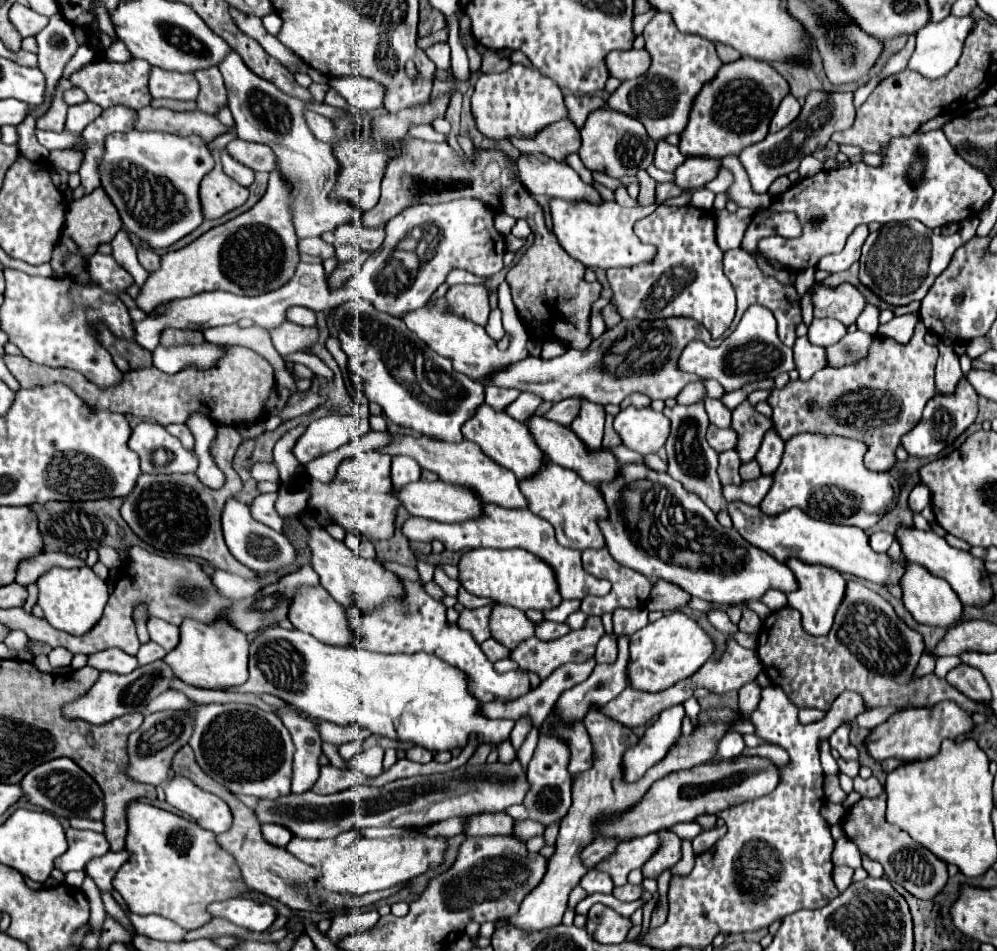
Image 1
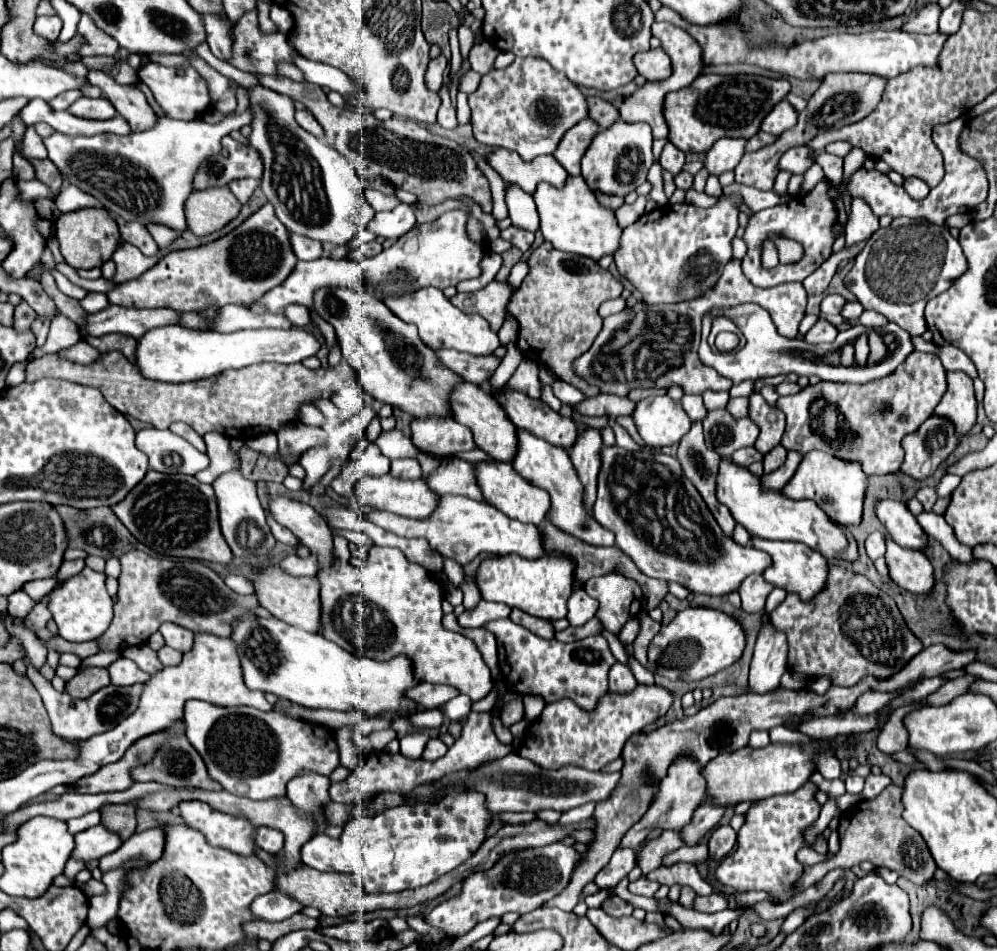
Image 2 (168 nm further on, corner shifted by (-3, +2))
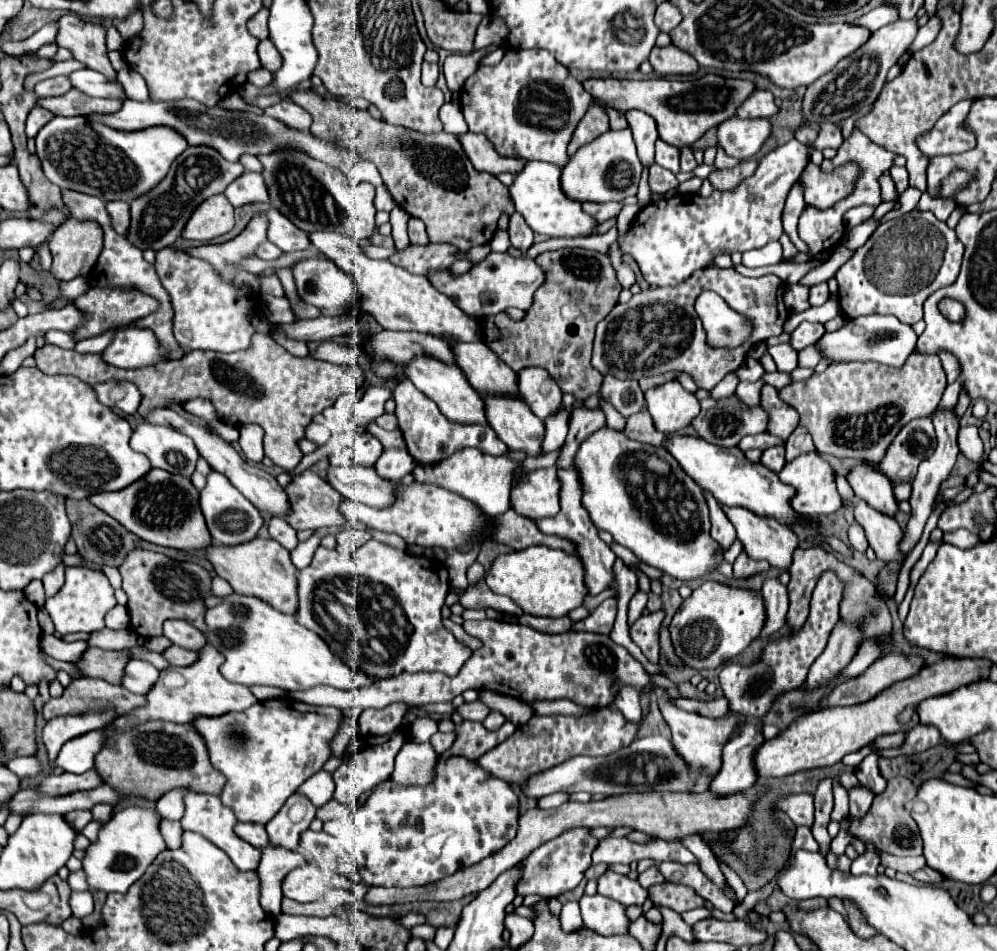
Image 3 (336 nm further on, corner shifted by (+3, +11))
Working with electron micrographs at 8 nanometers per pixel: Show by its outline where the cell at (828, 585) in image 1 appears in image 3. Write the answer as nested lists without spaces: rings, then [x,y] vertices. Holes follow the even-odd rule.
[[[721,505],[721,509],[727,515],[727,519],[733,523],[733,527],[737,531],[737,539],[741,541],[741,545],[749,557],[767,559],[773,567],[779,567],[779,569],[787,569],[791,565],[791,557],[793,557],[793,551],[797,549],[799,541],[797,541],[797,535],[787,525],[783,525],[771,517],[759,517],[757,513],[747,513],[747,509],[735,509],[735,507],[727,507],[727,505]]]

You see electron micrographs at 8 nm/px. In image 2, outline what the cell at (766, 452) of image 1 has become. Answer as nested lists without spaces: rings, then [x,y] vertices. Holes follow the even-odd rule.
[[[779,444],[779,446],[775,446],[765,458],[763,458],[763,466],[765,466],[765,472],[773,472],[773,470],[777,470],[783,462],[785,462],[785,456],[787,456],[787,450]]]

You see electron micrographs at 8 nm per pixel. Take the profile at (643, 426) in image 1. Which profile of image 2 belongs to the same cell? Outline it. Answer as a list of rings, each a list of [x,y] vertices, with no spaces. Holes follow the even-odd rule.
[[[649,396],[639,400],[631,414],[643,442],[653,448],[677,444],[687,434],[691,420],[669,396]]]

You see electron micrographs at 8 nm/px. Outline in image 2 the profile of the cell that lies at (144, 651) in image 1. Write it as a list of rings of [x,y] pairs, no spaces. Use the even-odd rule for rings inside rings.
[[[163,646],[161,650],[157,650],[157,656],[163,662],[163,666],[175,666],[175,664],[181,662],[183,654],[177,652],[177,650],[173,650],[173,648],[169,648],[169,646]]]

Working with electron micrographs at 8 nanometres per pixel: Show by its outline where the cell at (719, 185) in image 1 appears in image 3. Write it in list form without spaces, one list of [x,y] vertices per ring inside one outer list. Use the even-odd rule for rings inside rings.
[[[721,149],[717,151],[717,159],[715,159],[715,167],[717,167],[717,169],[731,169],[731,167],[735,167],[737,163],[739,163],[739,161],[737,161],[735,157],[723,153]]]

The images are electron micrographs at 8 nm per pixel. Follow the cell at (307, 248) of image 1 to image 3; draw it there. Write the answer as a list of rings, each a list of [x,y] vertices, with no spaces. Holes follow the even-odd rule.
[[[271,207],[267,211],[267,219],[269,219],[269,229],[267,229],[267,239],[277,245],[281,251],[289,253],[289,251],[303,251],[311,247],[309,235],[305,231],[301,231],[299,227],[295,227],[287,217],[283,217],[275,207]]]

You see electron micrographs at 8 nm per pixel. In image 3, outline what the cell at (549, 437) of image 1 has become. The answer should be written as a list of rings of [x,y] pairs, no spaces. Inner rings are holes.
[[[451,341],[451,347],[455,349],[455,365],[475,391],[519,397],[517,375],[483,341]]]

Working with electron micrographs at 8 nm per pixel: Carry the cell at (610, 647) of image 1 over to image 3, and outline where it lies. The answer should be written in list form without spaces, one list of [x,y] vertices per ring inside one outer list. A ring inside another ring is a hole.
[[[623,685],[615,697],[615,703],[613,703],[627,721],[639,725],[641,723],[641,717],[643,717],[643,711],[641,711],[641,703],[639,703],[639,691],[631,685]]]

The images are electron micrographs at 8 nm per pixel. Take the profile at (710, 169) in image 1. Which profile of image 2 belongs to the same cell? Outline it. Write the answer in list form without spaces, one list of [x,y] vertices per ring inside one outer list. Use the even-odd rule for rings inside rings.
[[[743,138],[717,140],[703,160],[705,170],[713,176],[721,176],[727,170],[735,170],[735,166],[739,164],[739,160],[743,156],[743,146],[745,146]]]

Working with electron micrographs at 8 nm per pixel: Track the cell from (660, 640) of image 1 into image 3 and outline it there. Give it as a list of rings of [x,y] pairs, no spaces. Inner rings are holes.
[[[705,581],[683,601],[675,613],[669,633],[681,663],[701,669],[717,669],[731,657],[739,655],[755,641],[765,625],[765,605],[761,591],[729,587],[717,581]]]

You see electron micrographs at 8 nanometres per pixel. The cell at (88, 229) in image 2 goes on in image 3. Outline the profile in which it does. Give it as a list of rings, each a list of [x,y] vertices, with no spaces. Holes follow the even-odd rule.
[[[69,217],[59,229],[49,239],[49,249],[53,255],[53,265],[51,265],[51,275],[57,281],[71,281],[79,275],[89,275],[91,269],[95,267],[95,261],[103,249],[103,231],[95,221],[77,221],[75,217]]]

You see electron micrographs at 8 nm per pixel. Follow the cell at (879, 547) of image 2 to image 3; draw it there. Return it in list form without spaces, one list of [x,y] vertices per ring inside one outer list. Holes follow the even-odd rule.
[[[857,523],[849,527],[849,545],[851,545],[853,549],[861,551],[861,553],[865,553],[865,549],[867,549],[867,539],[865,539],[865,533],[863,533],[863,529],[861,529]]]

